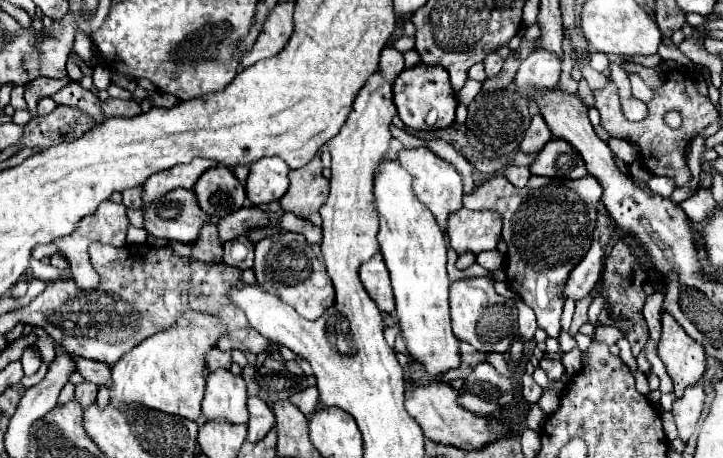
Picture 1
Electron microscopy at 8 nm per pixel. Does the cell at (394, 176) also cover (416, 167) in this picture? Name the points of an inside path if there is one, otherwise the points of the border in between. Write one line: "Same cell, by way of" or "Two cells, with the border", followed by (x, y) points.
Two cells, with the border (396, 158), (399, 160), (400, 166), (403, 166), (403, 169), (411, 175), (412, 190), (416, 198), (433, 214), (437, 225), (445, 233)

